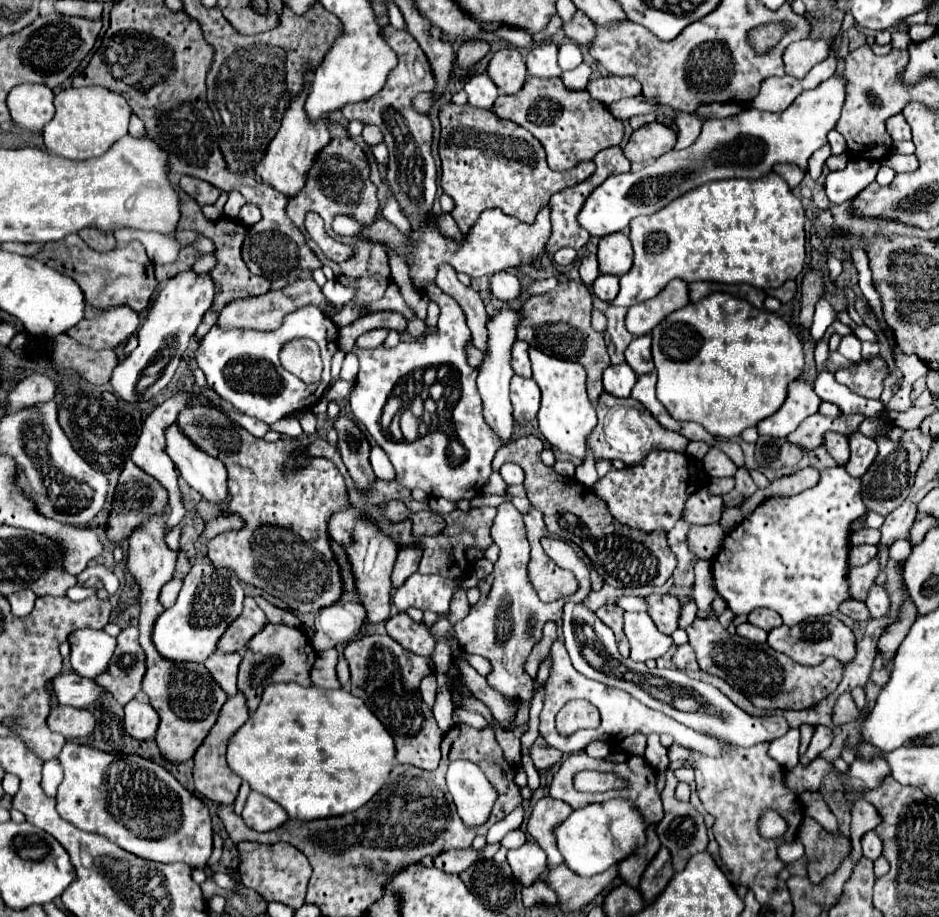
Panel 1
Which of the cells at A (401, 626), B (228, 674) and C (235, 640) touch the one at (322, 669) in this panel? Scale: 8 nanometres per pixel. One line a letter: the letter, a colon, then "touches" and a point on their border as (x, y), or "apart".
A: apart
B: apart
C: apart

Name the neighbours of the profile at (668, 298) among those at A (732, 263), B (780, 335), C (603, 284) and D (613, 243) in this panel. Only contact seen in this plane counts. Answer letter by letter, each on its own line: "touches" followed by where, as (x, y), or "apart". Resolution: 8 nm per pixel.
A: touches (660, 291)
B: touches (668, 316)
C: apart
D: apart

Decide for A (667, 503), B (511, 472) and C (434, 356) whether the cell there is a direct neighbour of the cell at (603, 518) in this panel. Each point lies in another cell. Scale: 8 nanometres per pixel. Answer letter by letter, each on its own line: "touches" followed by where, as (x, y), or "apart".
A: touches (620, 521)
B: touches (518, 465)
C: touches (494, 456)

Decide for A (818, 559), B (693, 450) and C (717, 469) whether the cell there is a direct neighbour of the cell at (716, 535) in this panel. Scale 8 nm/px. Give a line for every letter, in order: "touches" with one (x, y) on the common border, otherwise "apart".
A: touches (719, 547)
B: apart
C: apart

